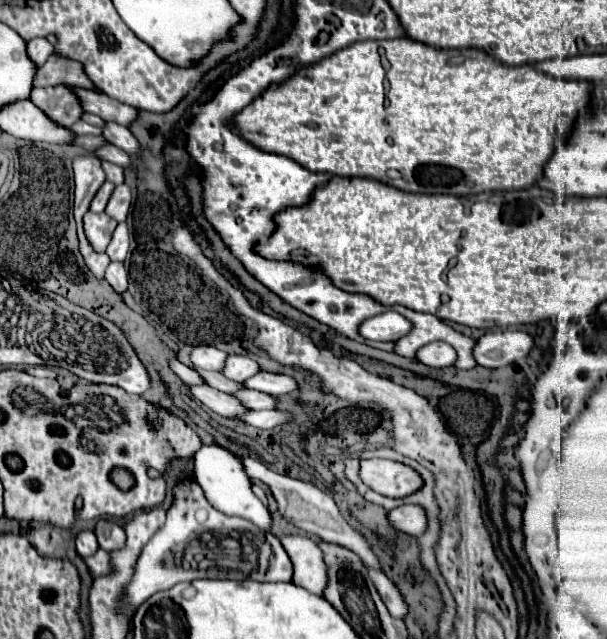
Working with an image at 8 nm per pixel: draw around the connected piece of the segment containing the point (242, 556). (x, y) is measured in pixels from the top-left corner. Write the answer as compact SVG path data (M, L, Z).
M182 477L172 487L172 505L166 511L166 523L144 545L136 559L134 575L124 587L122 609L128 621L136 613L138 605L154 593L192 579L292 581L292 563L274 535L258 529L250 521L216 511L206 501L204 491L200 491L194 477Z

